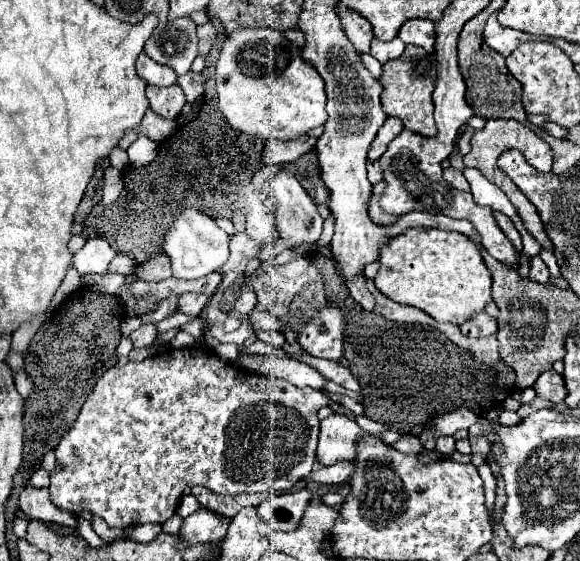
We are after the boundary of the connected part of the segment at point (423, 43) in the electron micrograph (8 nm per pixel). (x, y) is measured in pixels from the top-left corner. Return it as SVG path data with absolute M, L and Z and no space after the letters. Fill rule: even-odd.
M410 19L410 21L406 21L406 23L400 27L398 37L400 37L406 45L422 47L422 49L428 51L428 53L434 51L436 33L434 33L434 23L428 21L428 19Z

